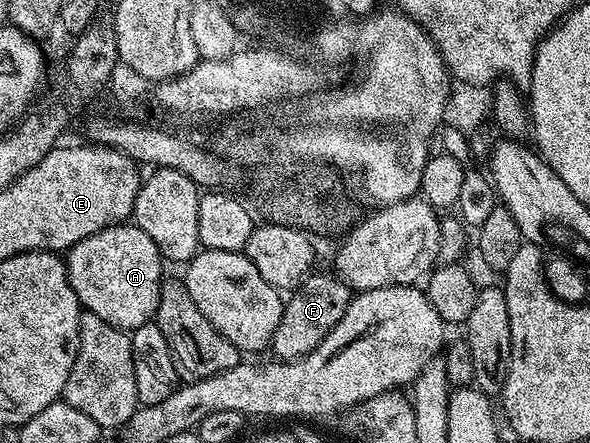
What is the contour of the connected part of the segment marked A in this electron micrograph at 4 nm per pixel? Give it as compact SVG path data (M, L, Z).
M123 223L96 231L96 235L88 235L88 239L73 245L64 260L72 291L76 291L85 312L100 315L104 323L127 331L155 320L164 280L164 258L156 243L138 225Z

